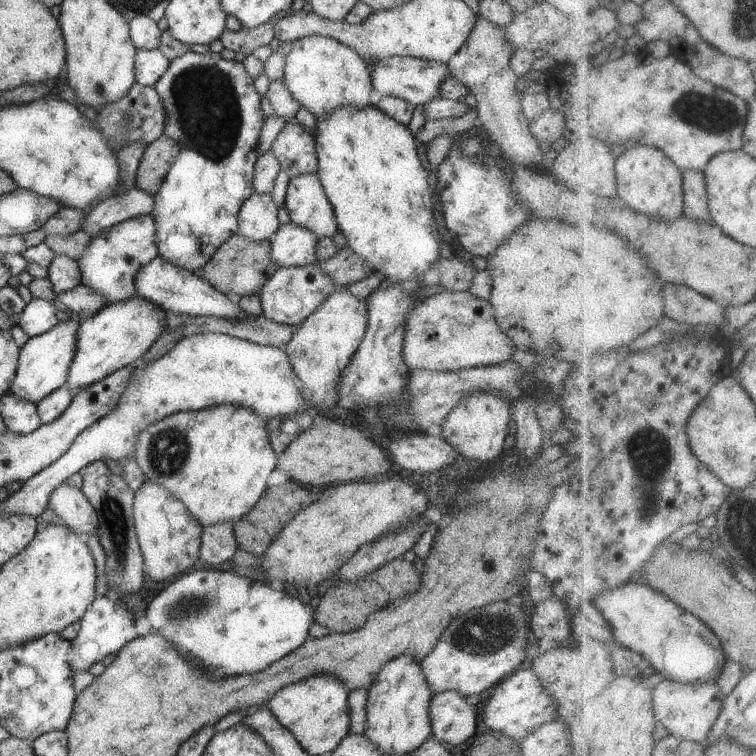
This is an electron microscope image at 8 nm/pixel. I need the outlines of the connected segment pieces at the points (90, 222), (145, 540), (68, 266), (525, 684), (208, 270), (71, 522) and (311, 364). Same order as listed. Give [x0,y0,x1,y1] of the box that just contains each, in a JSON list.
[[82,186,155,237],[133,480,203,582],[47,254,81,296],[482,668,558,741],[201,234,280,299],[48,483,98,537],[281,287,368,413]]

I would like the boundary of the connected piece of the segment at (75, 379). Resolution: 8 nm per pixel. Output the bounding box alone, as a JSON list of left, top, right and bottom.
[65,295,167,394]

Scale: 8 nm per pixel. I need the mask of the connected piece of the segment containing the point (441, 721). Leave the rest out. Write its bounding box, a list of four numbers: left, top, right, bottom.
[430,692,478,748]

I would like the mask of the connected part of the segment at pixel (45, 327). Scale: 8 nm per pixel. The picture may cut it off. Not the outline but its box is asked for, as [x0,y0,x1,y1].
[18,299,61,338]

